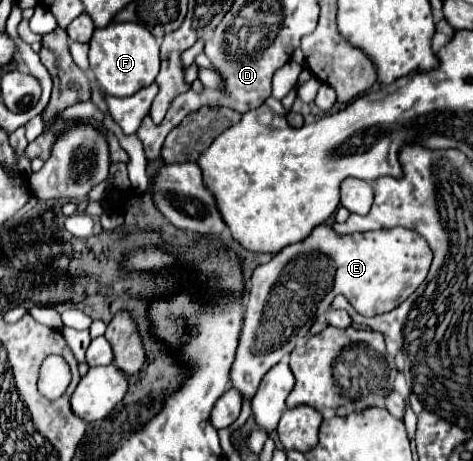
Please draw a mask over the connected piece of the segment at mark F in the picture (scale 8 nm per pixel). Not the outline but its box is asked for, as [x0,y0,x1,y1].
[89,22,159,96]

